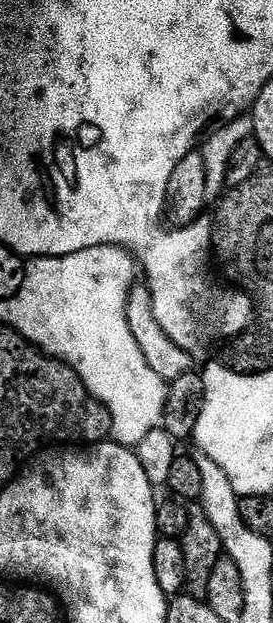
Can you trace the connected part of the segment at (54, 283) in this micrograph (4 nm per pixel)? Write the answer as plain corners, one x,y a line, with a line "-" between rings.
75,251
75,259
68,259
67,256
59,256
58,258
36,258
32,263
32,267
27,271
27,280
24,278
21,283
21,288
23,288
27,294
28,299
30,299
33,304
38,304
39,308
39,324
37,325
37,329
29,332
29,339
32,339
32,341
36,343
36,345
34,344
36,348
44,347
44,349
39,349
46,352
48,356
67,364
72,370
79,367
79,371
83,371
83,378
80,382
87,379
87,383
91,383
91,387
86,390
88,396
96,399
101,405
105,405
105,408
109,409
109,417
112,418
110,438
123,446
134,449
138,448
140,441
151,432
151,423
155,423
155,419
160,422
162,421
162,417
159,415
159,407
165,410
167,402
163,399
164,387
159,387
159,381
162,377
160,376
155,379
157,373
151,375
153,369
147,371
149,367
143,367
144,359
139,359
139,353
141,351
135,351
135,344
137,343
131,343
133,333
128,333
128,331
123,328
123,314
119,311
119,307
123,307
123,294
131,290
127,257
123,254
123,251
87,251
87,255
79,255

